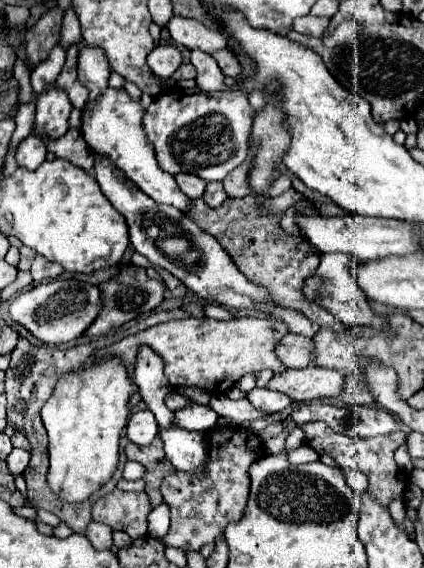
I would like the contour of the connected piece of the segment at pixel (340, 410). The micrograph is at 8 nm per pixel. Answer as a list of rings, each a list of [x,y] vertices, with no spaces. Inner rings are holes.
[[[303,403],[293,413],[293,421],[297,425],[309,423],[309,421],[323,421],[337,433],[347,433],[357,437],[387,435],[399,429],[399,421],[385,409],[361,407],[361,405],[335,407],[325,403]]]

